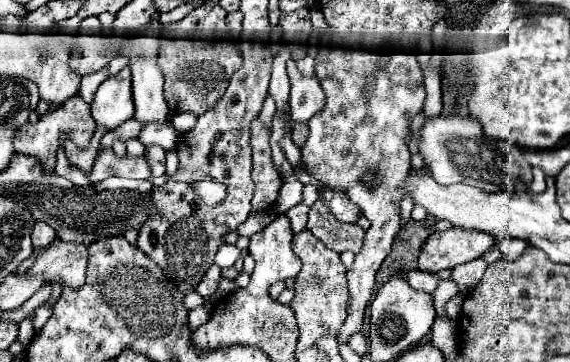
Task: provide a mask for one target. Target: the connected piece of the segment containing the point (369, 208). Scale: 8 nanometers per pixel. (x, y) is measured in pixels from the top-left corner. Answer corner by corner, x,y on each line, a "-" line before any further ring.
321,46
315,58
315,76
327,102
325,108
309,120
311,134
301,150
305,168
323,186
343,190
371,222
363,238
363,248
355,254
355,262
347,270
349,316
337,334
337,340
345,344
351,334
361,330
367,302
373,296
375,274
389,256
391,244
401,228
401,184
411,172
411,152
405,146
405,136
409,134
411,118
423,108
425,88
423,72
411,52
379,54

